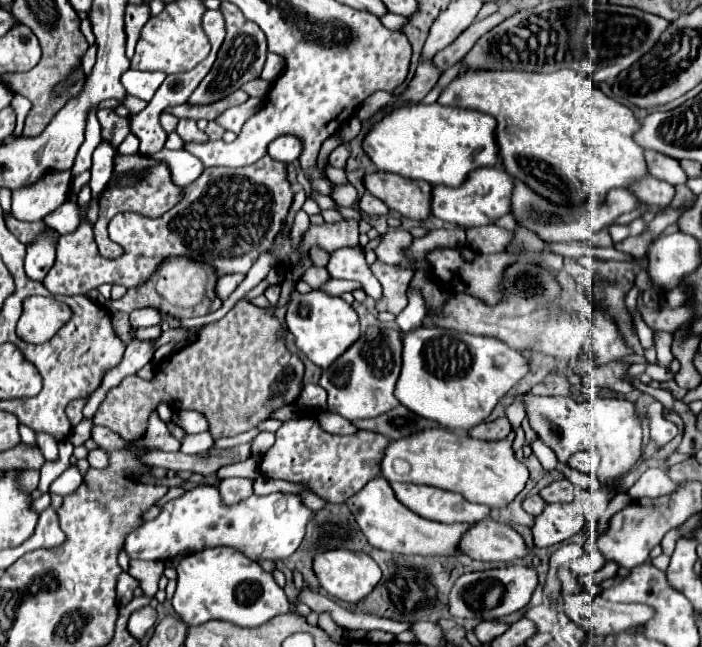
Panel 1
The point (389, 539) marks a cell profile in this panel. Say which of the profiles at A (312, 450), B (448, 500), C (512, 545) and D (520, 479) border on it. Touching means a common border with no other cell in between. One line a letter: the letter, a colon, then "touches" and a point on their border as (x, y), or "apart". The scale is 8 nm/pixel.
A: touches (361, 488)
B: touches (420, 515)
C: touches (461, 538)
D: touches (385, 478)

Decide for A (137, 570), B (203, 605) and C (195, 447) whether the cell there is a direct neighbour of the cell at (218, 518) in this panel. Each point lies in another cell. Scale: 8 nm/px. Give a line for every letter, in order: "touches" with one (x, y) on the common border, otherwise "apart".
A: touches (147, 560)
B: touches (229, 547)
C: apart

